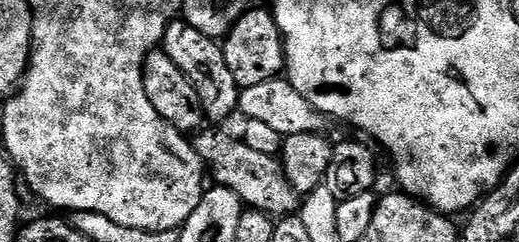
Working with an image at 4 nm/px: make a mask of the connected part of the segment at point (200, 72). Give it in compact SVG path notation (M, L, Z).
M172 20L167 26L161 42L163 52L181 67L181 71L189 79L189 83L197 91L197 99L201 99L204 118L211 123L223 123L226 117L236 116L239 108L239 84L229 71L229 63L225 63L223 46L216 38L204 35L198 24L190 25L187 21Z

